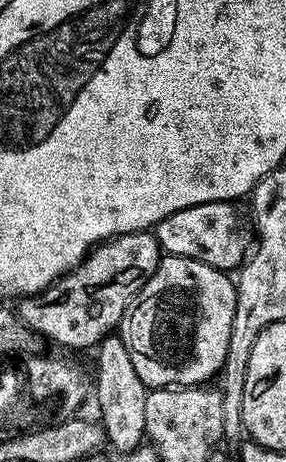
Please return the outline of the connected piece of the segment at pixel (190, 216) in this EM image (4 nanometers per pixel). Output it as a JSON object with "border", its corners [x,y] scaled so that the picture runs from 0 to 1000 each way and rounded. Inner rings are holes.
{"border":[[[811,435],[710,439],[580,470],[538,496],[563,545],[689,561],[787,591],[822,589],[888,532],[888,494],[871,468],[857,459],[850,465],[825,448],[836,446]]]}

